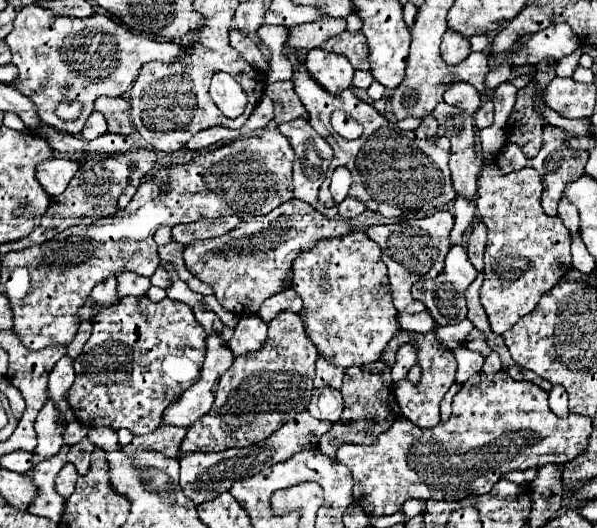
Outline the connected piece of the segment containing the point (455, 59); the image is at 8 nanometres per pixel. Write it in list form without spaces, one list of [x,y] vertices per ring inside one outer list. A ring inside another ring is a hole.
[[[447,31],[441,41],[441,55],[447,65],[459,65],[469,55],[469,39],[457,35],[455,31]]]

